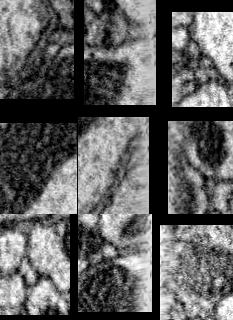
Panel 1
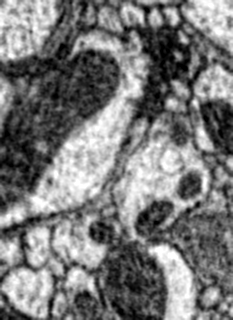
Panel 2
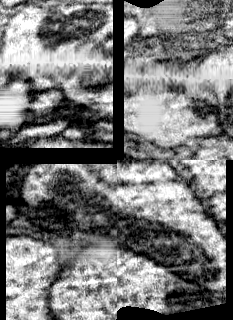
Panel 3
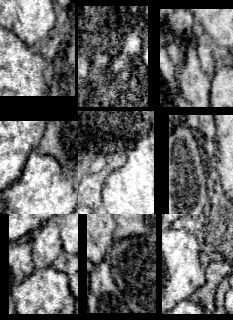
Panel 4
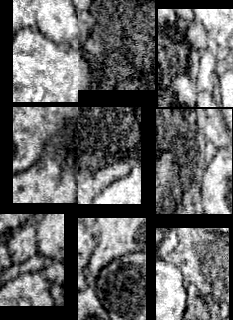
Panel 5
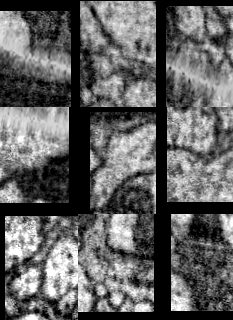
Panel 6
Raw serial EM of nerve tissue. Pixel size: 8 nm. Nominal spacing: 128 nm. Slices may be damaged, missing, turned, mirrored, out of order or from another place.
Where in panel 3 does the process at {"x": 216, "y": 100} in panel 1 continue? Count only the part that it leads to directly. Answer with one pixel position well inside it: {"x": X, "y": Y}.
{"x": 35, "y": 35}

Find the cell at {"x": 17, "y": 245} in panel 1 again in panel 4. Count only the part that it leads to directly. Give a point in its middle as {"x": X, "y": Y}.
{"x": 46, "y": 240}

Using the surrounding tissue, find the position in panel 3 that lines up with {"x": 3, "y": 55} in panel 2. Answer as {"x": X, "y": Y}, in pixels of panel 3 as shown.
{"x": 61, "y": 284}

